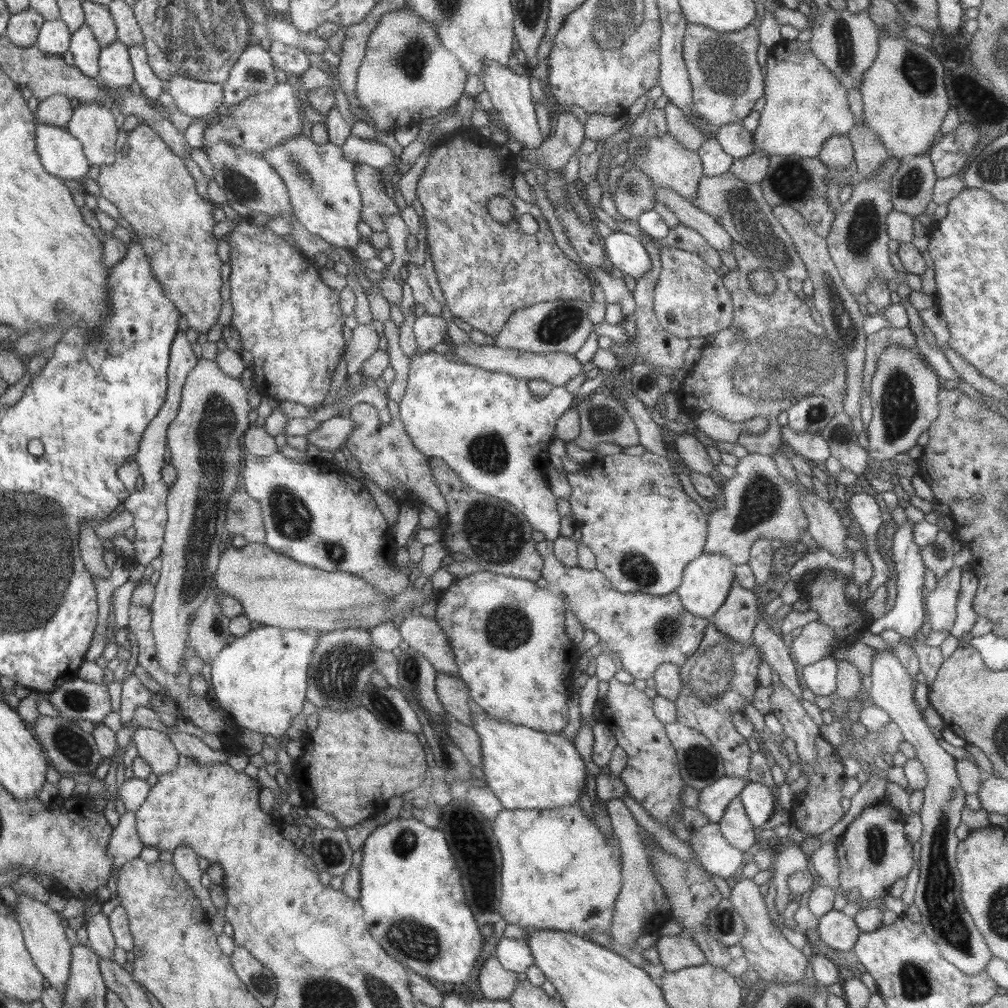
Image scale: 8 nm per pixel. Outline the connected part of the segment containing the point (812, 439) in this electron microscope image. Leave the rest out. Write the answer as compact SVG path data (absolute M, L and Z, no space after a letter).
M788 426L780 428L780 436L785 445L792 446L794 452L807 462L815 465L824 463L830 456L831 451L824 438L818 433L802 433L794 432Z

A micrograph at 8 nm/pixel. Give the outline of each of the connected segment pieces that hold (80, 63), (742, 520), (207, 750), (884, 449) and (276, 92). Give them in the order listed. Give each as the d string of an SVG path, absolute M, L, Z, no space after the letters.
M86 24L76 29L71 34L69 50L73 54L76 68L86 77L98 79L101 46L95 39L92 29Z
M749 453L748 456L740 458L735 467L736 474L724 485L724 508L712 511L707 515L707 539L702 552L705 554L722 554L736 565L747 564L749 561L752 545L759 538L766 540L780 540L782 546L795 544L800 541L803 530L807 530L808 519L800 508L800 491L806 490L801 484L798 488L790 482L786 482L782 475L778 474L774 466L773 456Z
M182 730L168 734L179 754L189 756L198 760L201 764L214 764L215 762L226 763L229 752L226 750L212 750L205 742L197 736L192 736Z
M899 344L885 346L870 382L873 418L867 430L867 452L874 471L890 470L891 460L900 453L908 453L920 435L938 419L937 396L942 383L919 353Z
M310 66L306 73L298 77L299 82L292 87L290 83L276 83L268 92L258 93L252 98L247 98L240 104L229 105L229 113L220 121L212 123L205 128L204 148L226 141L229 145L243 146L246 150L261 156L264 150L271 146L287 141L287 138L296 137L301 133L302 119L300 118L300 102L306 101L305 96L316 88L326 88L335 91L334 82L330 73L323 72L318 67Z

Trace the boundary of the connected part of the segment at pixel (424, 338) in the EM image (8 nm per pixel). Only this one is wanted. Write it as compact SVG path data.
M425 313L416 317L413 333L420 351L416 355L421 355L432 351L436 344L443 342L443 338L448 335L446 319L441 316L434 316Z

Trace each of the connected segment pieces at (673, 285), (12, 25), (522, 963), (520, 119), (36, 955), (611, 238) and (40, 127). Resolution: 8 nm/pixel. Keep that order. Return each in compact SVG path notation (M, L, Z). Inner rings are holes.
M659 246L660 276L654 289L654 312L660 326L681 339L708 336L728 328L733 321L732 295L723 280L703 258L696 253Z
M28 9L11 16L4 35L19 47L32 47L37 42L37 36L44 22L46 21L40 14Z
M504 936L496 946L494 955L504 969L518 974L534 965L531 950L526 941Z
M486 61L483 70L481 82L484 84L484 90L490 95L493 110L496 109L500 112L499 125L509 130L520 144L524 144L524 149L538 148L544 142L544 138L538 129L538 121L536 121L529 74L520 76L520 74L512 72L509 67L502 66L496 61Z
M18 895L16 896L16 903L17 906L12 910L17 913L23 940L34 965L50 982L51 987L64 995L67 987L66 982L70 975L72 953L64 926L62 926L63 919L58 916L56 911L48 907L48 904L32 899L32 897Z
M614 231L602 239L613 267L638 279L651 269L651 258L638 237Z
M36 122L36 150L43 167L63 180L81 180L91 167L81 142L66 128Z

